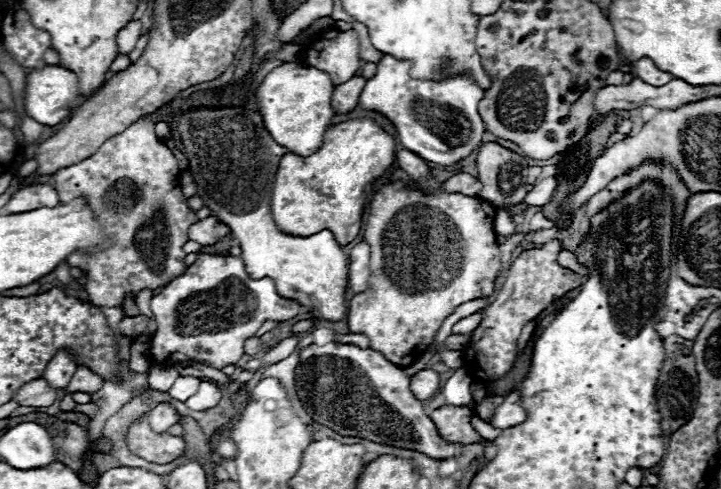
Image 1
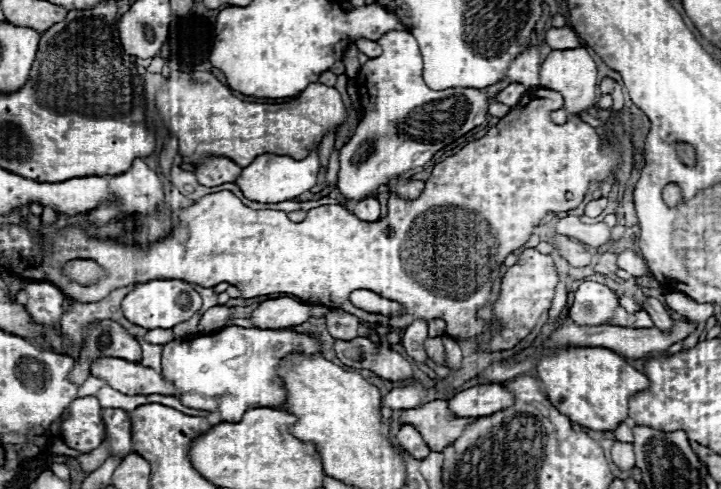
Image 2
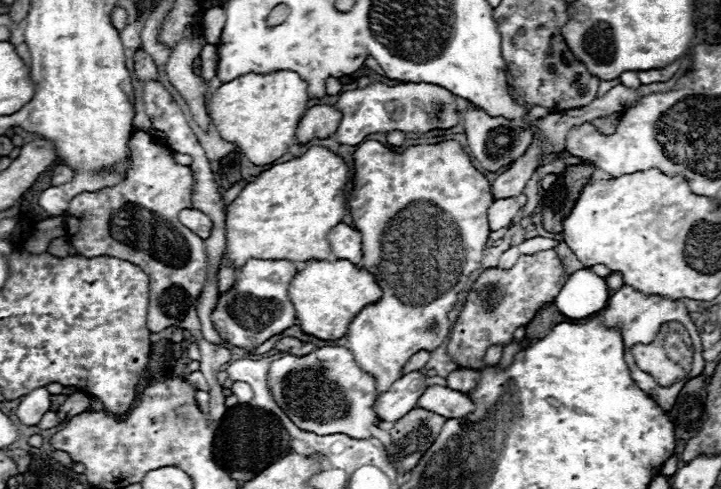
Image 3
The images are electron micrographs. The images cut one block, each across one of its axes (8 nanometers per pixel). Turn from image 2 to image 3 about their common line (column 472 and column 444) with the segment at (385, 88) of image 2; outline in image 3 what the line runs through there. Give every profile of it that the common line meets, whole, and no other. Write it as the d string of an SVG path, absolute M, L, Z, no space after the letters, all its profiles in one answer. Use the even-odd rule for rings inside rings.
M372 82L368 88L342 92L334 108L342 112L342 120L338 124L334 138L340 144L348 144L348 146L356 146L368 134L376 134L376 132L402 130L402 132L420 134L434 128L452 128L458 124L460 118L454 96L446 88L434 84L414 84L414 82L398 84L398 86Z

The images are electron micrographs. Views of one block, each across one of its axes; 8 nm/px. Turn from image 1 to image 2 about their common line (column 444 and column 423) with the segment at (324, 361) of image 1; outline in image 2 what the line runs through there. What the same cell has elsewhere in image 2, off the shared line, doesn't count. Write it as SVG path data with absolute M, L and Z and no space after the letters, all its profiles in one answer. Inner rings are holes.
M402 426L400 432L396 434L396 442L404 452L408 452L416 460L422 460L430 454L430 448L426 446L426 442L422 440L414 426Z

